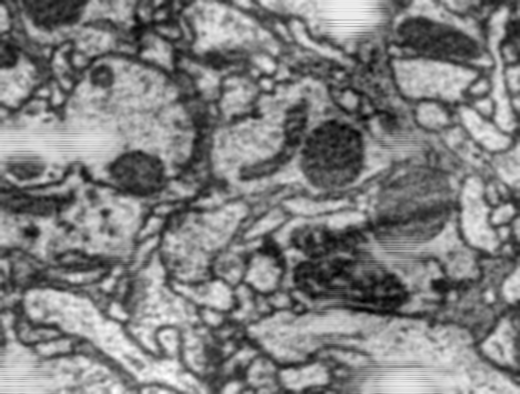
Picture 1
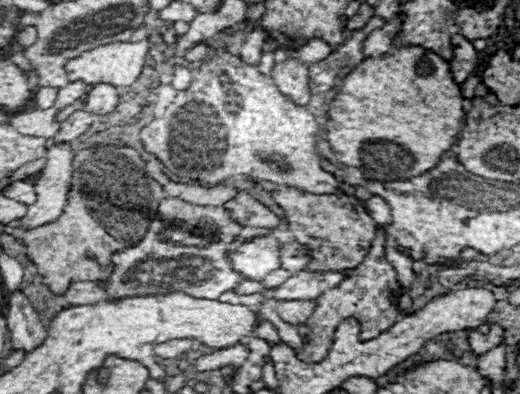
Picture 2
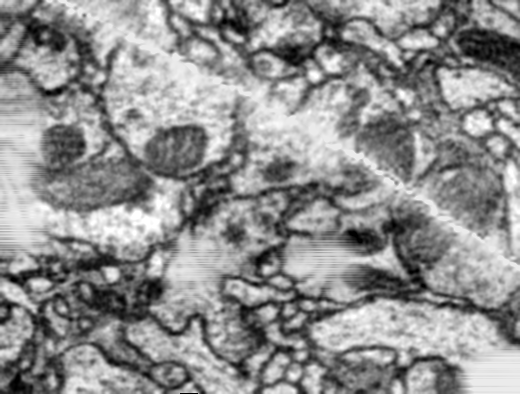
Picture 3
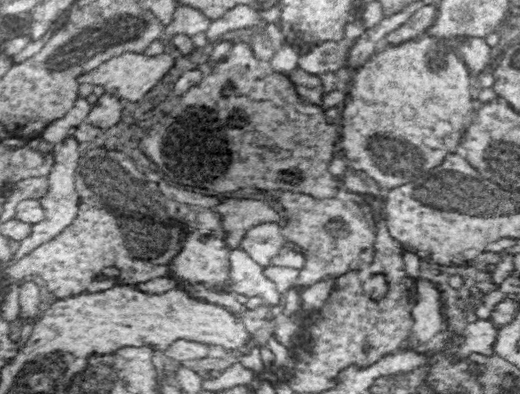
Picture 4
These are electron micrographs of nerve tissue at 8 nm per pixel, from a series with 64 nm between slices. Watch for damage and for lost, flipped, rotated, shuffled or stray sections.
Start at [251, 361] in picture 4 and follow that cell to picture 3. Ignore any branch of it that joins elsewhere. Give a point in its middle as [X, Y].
[314, 373]

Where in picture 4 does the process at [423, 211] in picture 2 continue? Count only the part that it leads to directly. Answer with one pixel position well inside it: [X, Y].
[448, 217]

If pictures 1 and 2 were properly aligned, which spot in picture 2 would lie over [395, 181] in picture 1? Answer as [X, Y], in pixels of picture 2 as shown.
[134, 167]

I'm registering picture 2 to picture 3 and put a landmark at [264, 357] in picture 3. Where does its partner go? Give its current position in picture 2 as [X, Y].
[279, 353]

